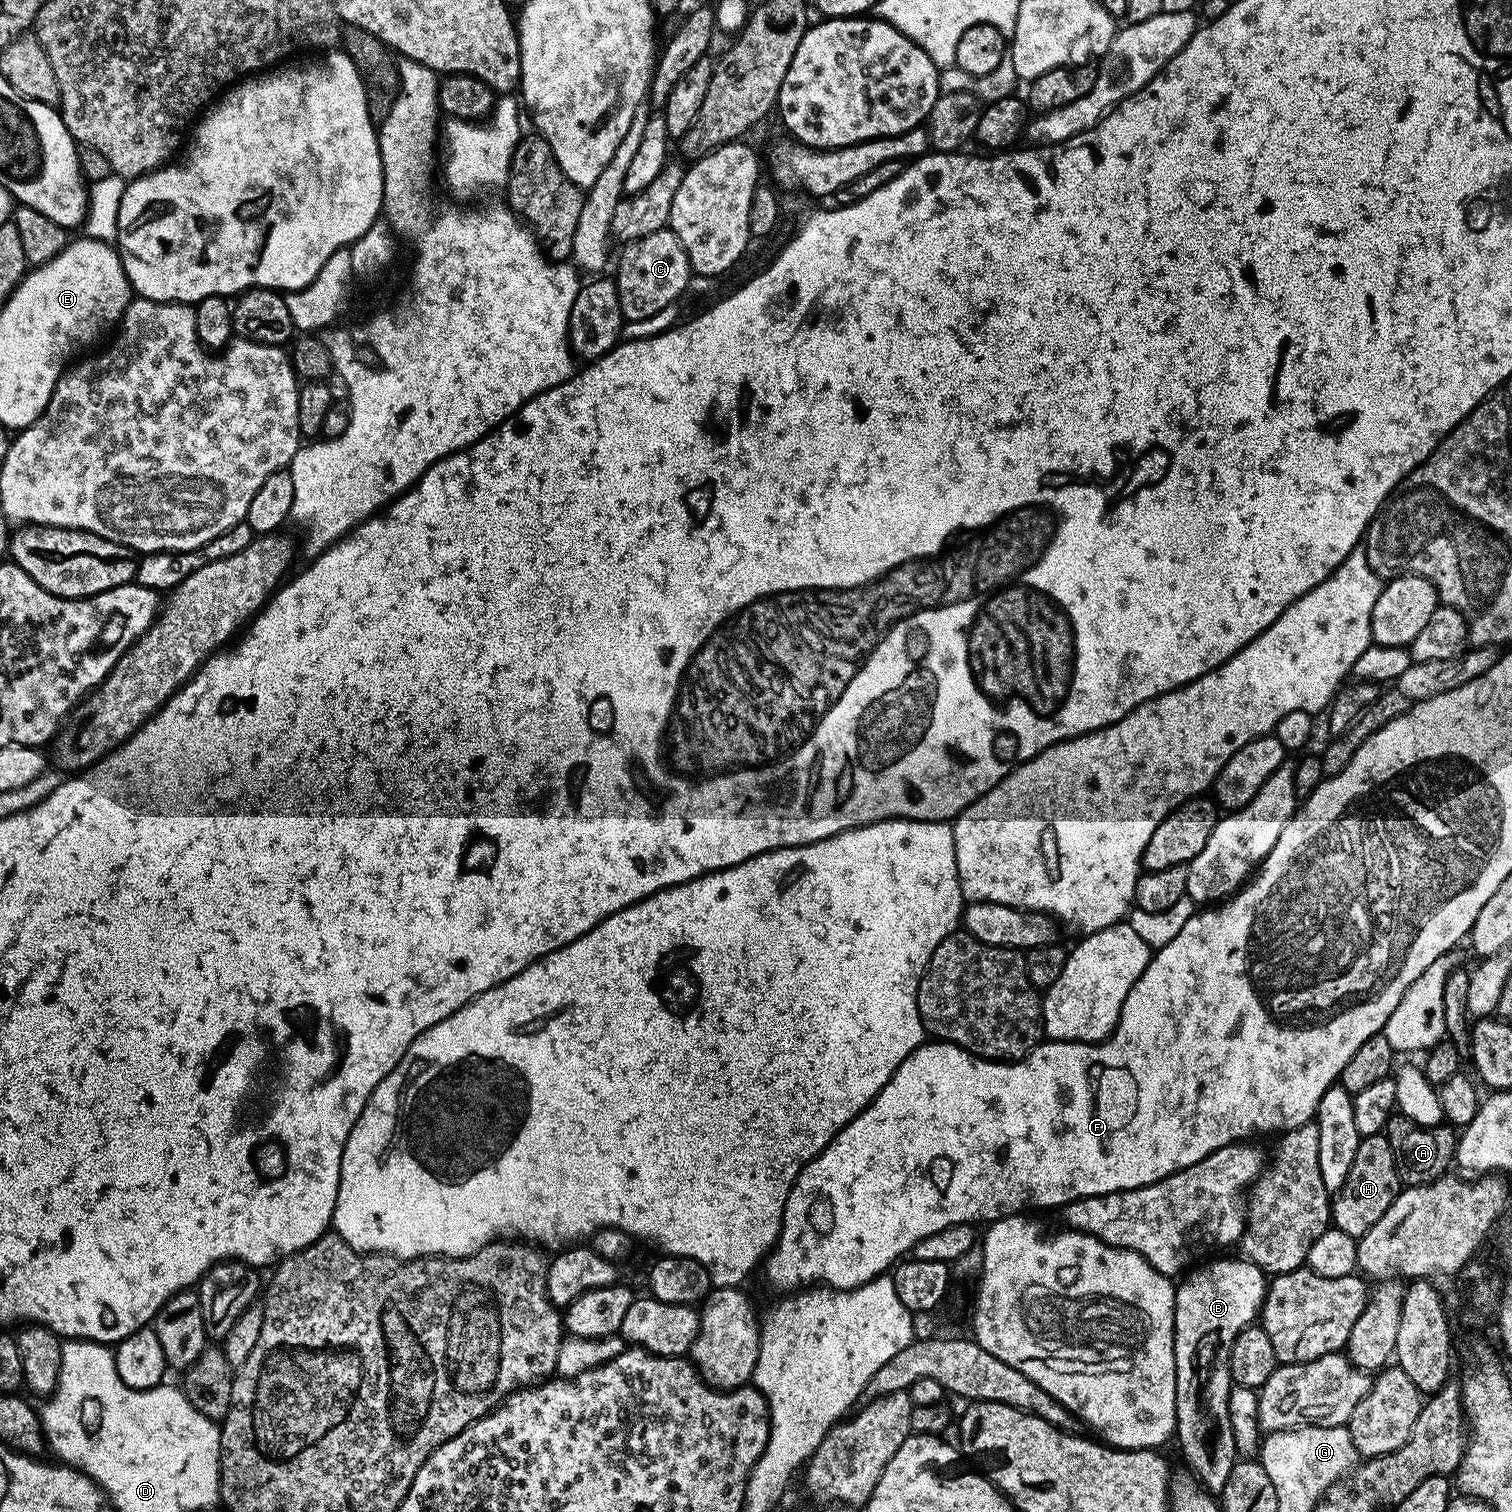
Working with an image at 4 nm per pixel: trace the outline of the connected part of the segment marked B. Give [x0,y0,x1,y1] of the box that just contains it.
[1175,1256,1266,1494]

